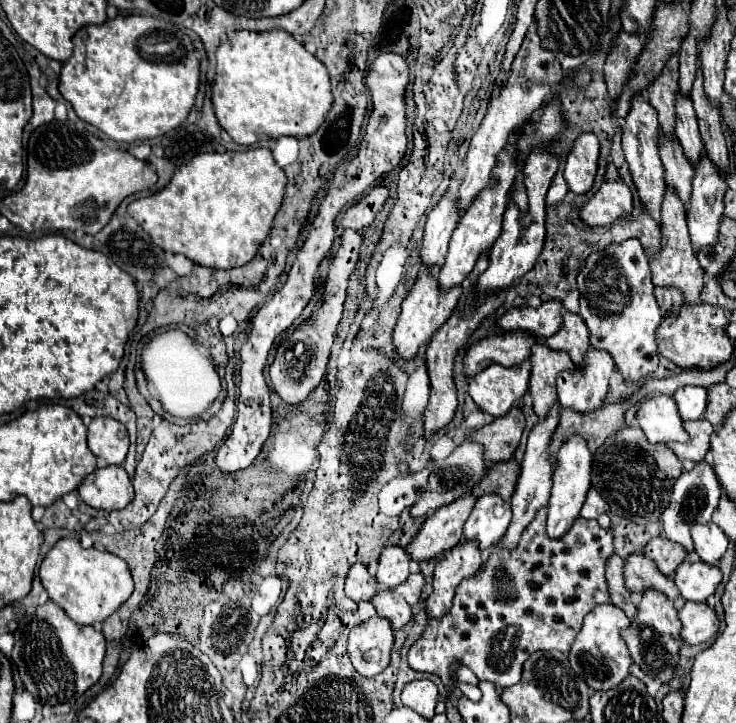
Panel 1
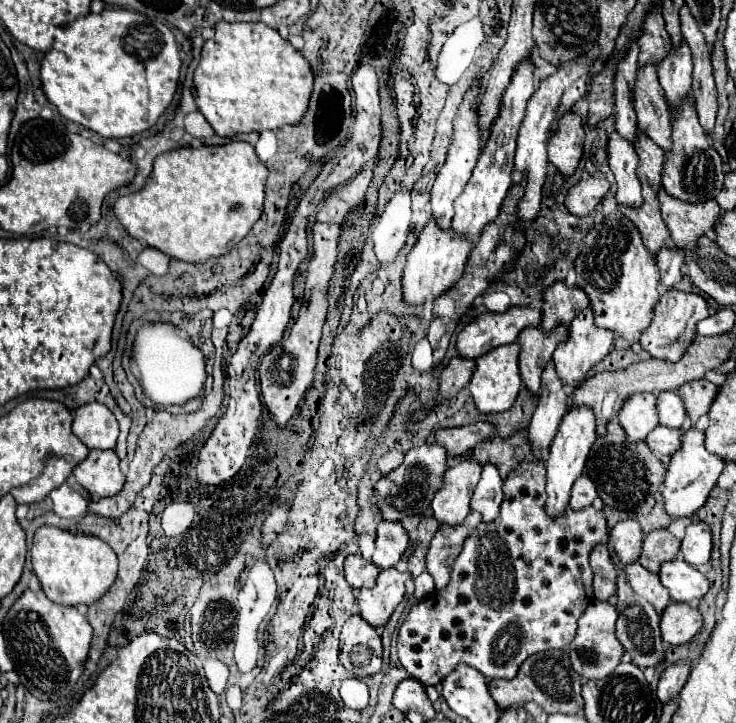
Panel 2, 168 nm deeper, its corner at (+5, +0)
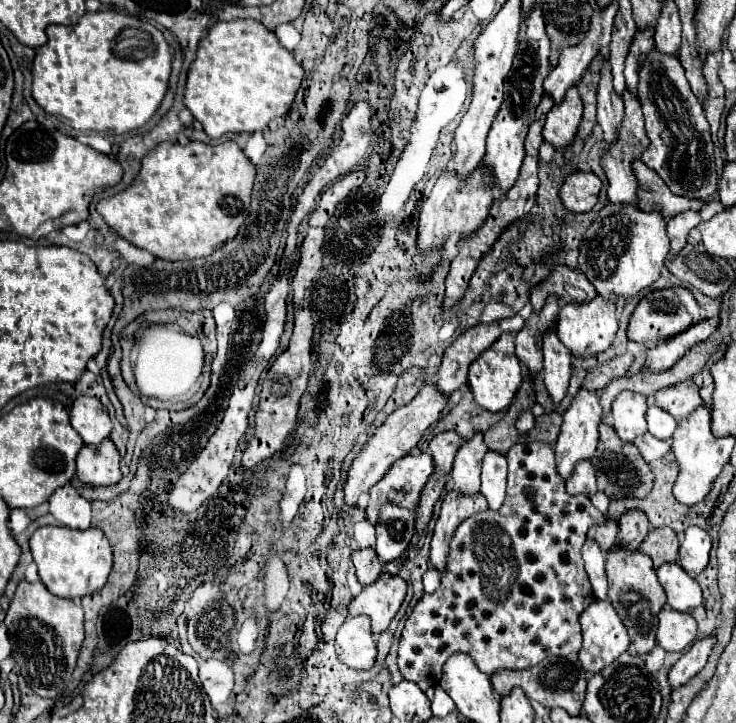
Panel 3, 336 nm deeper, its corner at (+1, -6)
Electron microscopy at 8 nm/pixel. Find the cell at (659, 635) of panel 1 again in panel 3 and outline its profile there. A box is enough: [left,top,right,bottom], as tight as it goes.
[605,547,665,653]

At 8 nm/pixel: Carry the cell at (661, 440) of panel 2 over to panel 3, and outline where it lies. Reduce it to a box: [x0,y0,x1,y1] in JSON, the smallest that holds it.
[633,433,669,463]

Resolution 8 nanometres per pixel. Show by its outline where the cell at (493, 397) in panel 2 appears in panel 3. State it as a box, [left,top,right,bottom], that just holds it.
[469,333,523,411]

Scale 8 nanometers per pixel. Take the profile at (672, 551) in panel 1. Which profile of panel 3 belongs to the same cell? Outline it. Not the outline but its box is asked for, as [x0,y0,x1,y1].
[639,527,679,569]

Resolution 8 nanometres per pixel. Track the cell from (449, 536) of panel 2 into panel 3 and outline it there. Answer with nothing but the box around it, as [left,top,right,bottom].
[431,491,487,571]

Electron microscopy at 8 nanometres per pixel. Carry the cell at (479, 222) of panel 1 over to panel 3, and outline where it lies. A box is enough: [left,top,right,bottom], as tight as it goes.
[485,3,549,193]

